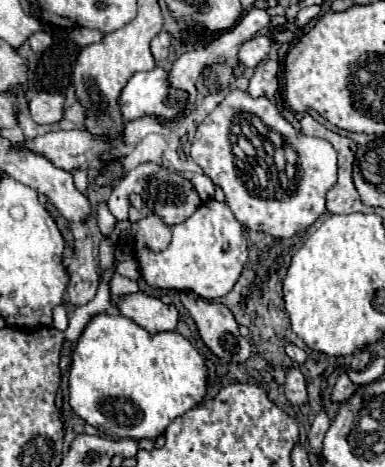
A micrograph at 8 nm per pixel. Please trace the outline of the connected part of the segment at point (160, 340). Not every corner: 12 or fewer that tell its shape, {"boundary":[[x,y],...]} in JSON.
{"boundary":[[96,314],[70,408],[116,438],[158,438],[206,392],[178,332]]}

